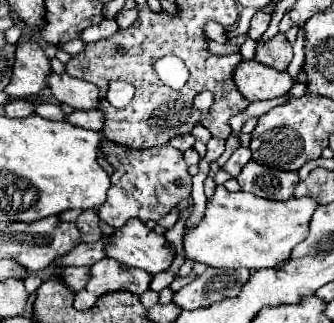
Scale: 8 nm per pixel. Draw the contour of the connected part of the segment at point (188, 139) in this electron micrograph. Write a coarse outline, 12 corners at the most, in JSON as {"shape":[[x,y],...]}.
{"shape":[[192,134],[170,138],[170,146],[186,150],[194,146]]}

